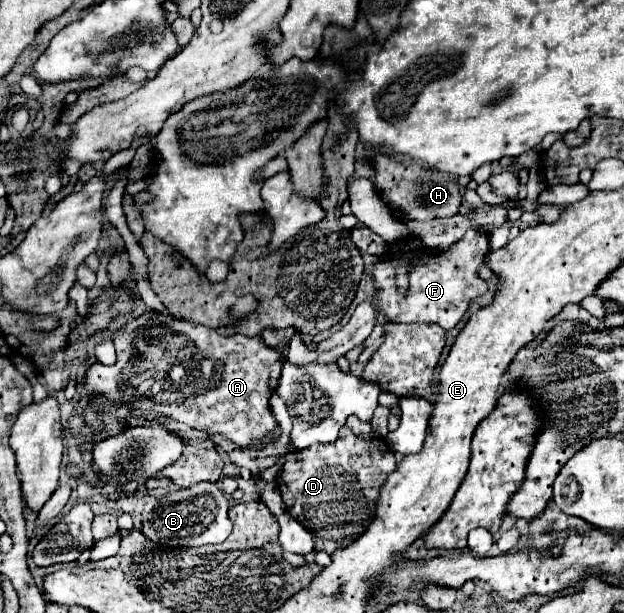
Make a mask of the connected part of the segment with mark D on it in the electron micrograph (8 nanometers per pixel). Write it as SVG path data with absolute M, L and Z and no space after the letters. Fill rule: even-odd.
M349 427L339 431L335 443L315 443L307 449L291 449L277 485L287 513L313 533L315 551L333 553L349 545L371 523L379 489L395 469L395 455L381 437L359 439Z

